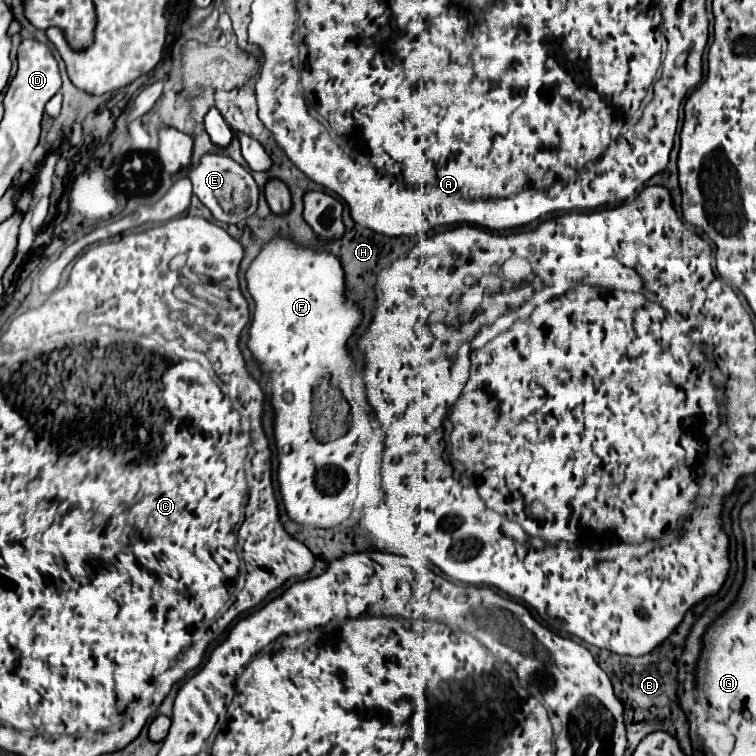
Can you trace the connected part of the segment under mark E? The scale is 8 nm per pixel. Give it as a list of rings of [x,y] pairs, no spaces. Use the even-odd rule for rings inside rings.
[[[219,153],[201,155],[199,163],[187,169],[187,177],[193,183],[193,193],[221,223],[239,223],[257,211],[257,197],[259,197],[257,183],[253,181],[247,169],[243,169],[227,155],[219,155]]]

